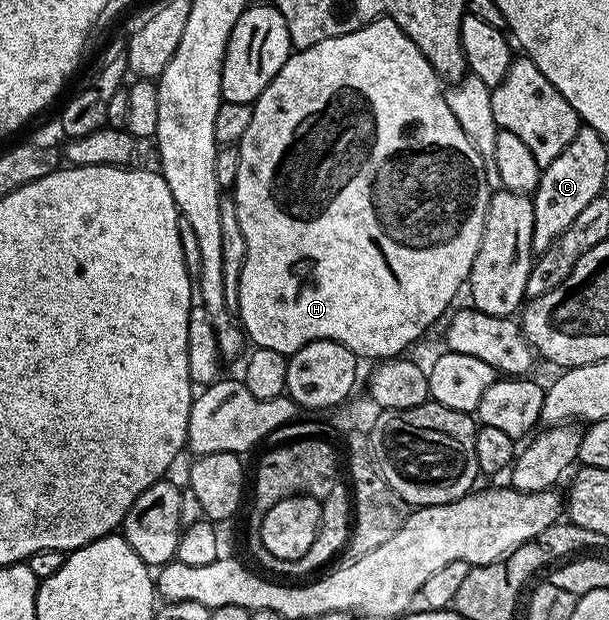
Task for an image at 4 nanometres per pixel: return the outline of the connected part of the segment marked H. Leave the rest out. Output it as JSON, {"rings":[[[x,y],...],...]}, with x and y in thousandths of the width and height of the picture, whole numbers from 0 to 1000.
{"rings":[[[622,27],[608,40],[570,56],[530,63],[511,76],[486,81],[414,171],[412,198],[406,198],[406,211],[389,240],[392,282],[379,306],[392,340],[392,366],[399,366],[399,385],[406,385],[406,418],[399,424],[386,494],[404,545],[424,563],[470,573],[489,569],[512,550],[548,550],[593,579],[645,579],[663,571],[658,568],[670,556],[681,555],[724,510],[729,513],[739,503],[737,490],[768,455],[793,385],[806,316],[800,282],[793,276],[793,256],[787,244],[773,237],[773,224],[760,218],[754,192],[741,185],[741,173],[734,173],[731,165],[731,144],[716,115],[708,102],[701,102],[695,82],[681,76],[681,69],[645,32]]]}

